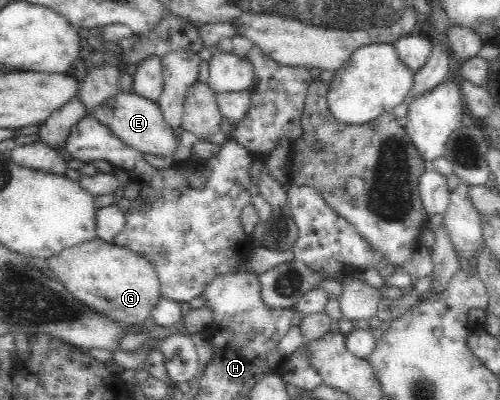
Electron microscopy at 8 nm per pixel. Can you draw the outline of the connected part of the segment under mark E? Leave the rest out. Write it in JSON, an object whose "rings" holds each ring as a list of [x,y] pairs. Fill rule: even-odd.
{"rings":[[[119,93],[109,99],[107,105],[96,109],[92,117],[97,118],[101,124],[107,126],[123,144],[144,154],[156,155],[163,158],[172,157],[180,144],[178,136],[174,133],[162,116],[157,102],[147,101],[137,93]]]}

